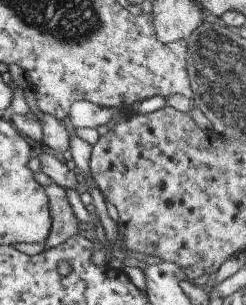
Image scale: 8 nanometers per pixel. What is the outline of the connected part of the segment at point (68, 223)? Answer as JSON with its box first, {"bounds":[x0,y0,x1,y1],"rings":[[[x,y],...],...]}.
{"bounds":[45,183,81,250],"rings":[[[52,183],[45,187],[49,206],[51,207],[51,230],[46,239],[45,250],[63,244],[70,237],[81,233],[78,229],[78,218],[72,211],[72,207],[66,197],[66,190],[58,184]]]}

